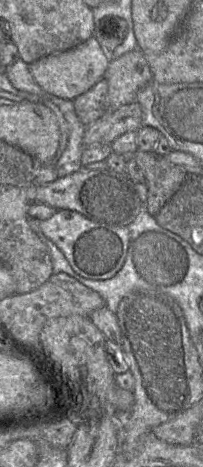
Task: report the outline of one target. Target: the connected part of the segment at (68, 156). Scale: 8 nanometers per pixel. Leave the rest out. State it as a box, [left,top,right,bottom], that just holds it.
[43,95,85,178]

